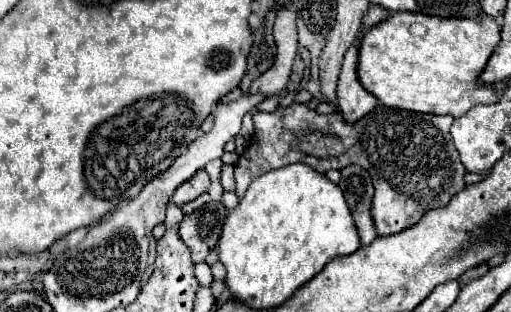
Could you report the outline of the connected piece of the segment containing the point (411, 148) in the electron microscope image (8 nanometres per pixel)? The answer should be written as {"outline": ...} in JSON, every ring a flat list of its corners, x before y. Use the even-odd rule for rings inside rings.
{"outline":[[306,104,276,108,270,114,256,112,254,136,234,166,236,196,242,198,252,180,264,172,288,164,300,162,320,174,358,164,370,172,376,190,372,198,372,218,378,236,398,234,418,224,428,210,446,206,450,198,466,186,466,170,448,132,452,120,450,114,432,116,386,106,376,106,374,112,356,124,346,124,340,112,320,116]]}

